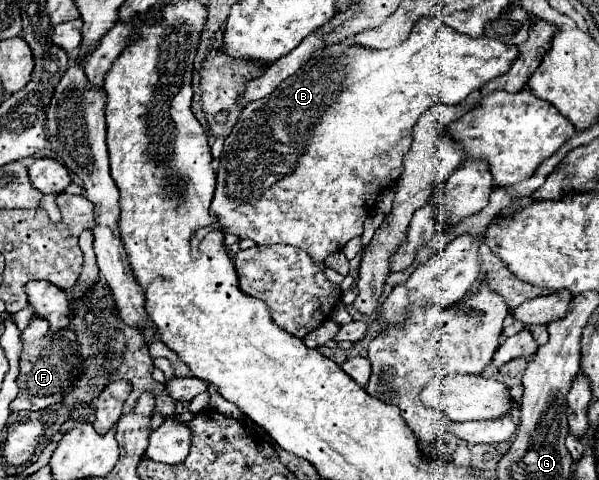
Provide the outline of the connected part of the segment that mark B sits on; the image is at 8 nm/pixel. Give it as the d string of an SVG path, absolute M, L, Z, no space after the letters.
M421 18L415 28L411 30L409 38L395 46L395 48L387 48L387 50L379 50L379 52L369 52L369 48L355 48L355 46L347 46L345 42L323 48L321 52L317 52L311 60L307 60L297 74L293 74L289 80L283 80L277 90L271 96L265 96L265 100L257 100L253 104L249 104L237 124L233 126L231 134L225 138L225 146L223 146L223 154L221 154L221 166L217 170L217 190L211 202L211 214L217 218L213 228L221 230L225 234L235 234L239 238L251 238L255 244L263 246L263 244L291 244L297 248L303 248L305 252L309 252L309 256L313 256L315 262L319 262L320 266L325 268L325 275L330 282L340 284L344 276L335 270L325 266L325 258L337 250L341 250L347 240L361 236L363 234L363 222L365 218L373 212L371 208L375 206L375 198L377 194L393 184L401 172L403 172L403 156L409 152L411 148L411 132L413 132L413 124L417 122L417 118L437 106L437 104L457 104L461 102L471 90L481 88L483 84L487 84L489 80L493 80L495 76L505 74L513 60L517 58L517 46L505 46L499 38L495 40L487 40L487 38L469 38L465 34L459 34L451 28L447 28L441 20L437 18Z

